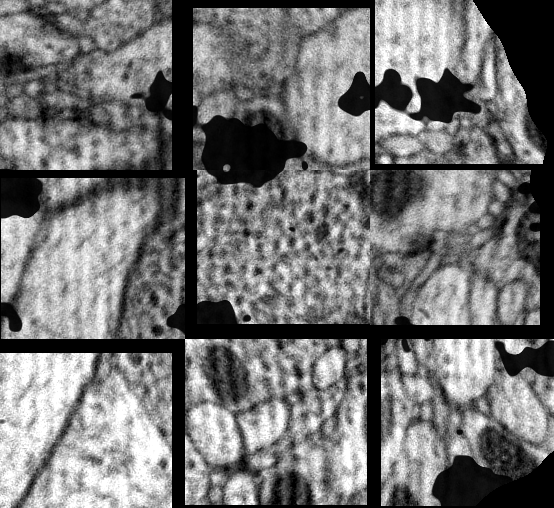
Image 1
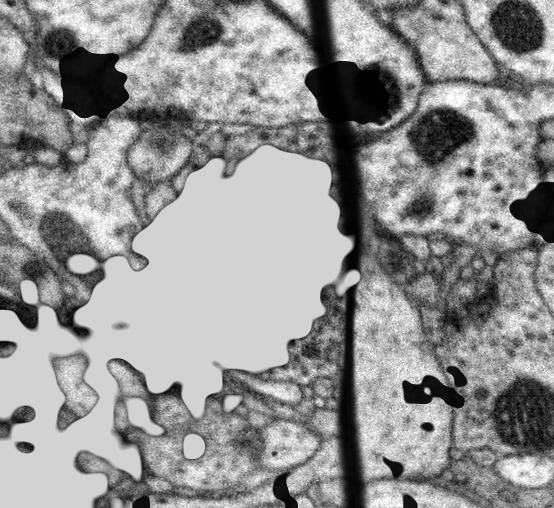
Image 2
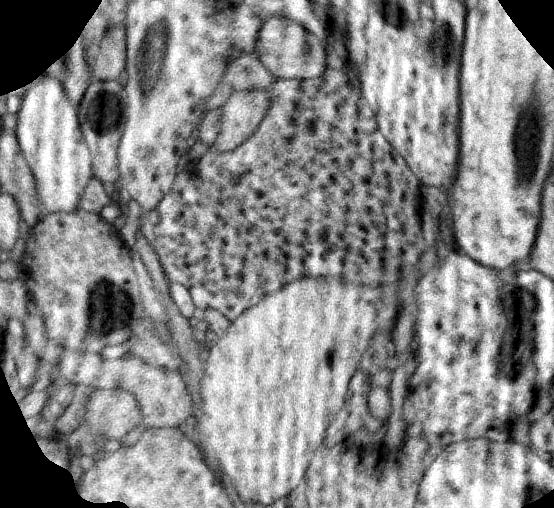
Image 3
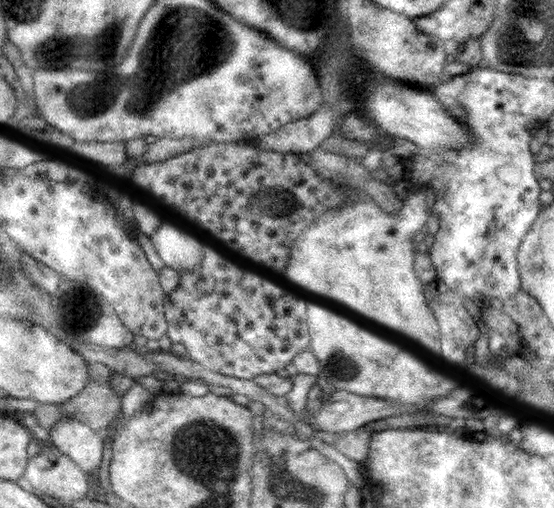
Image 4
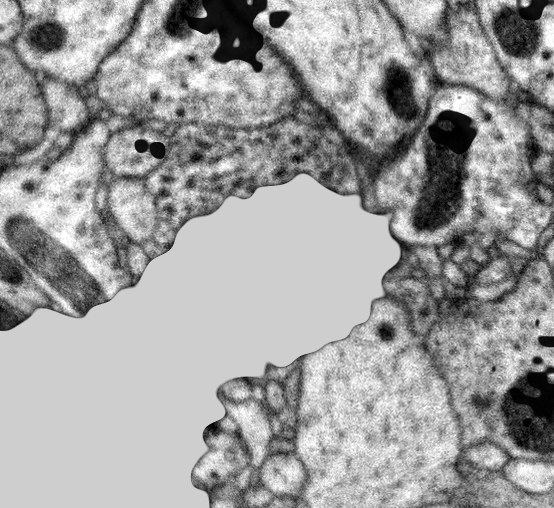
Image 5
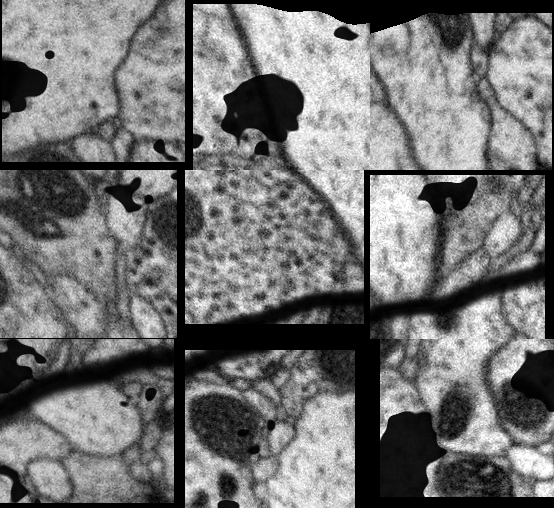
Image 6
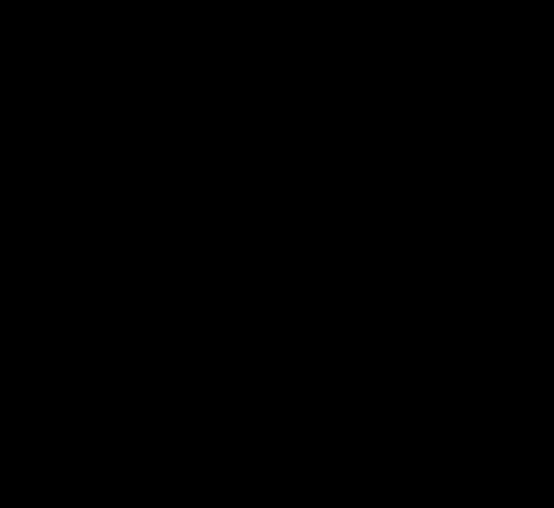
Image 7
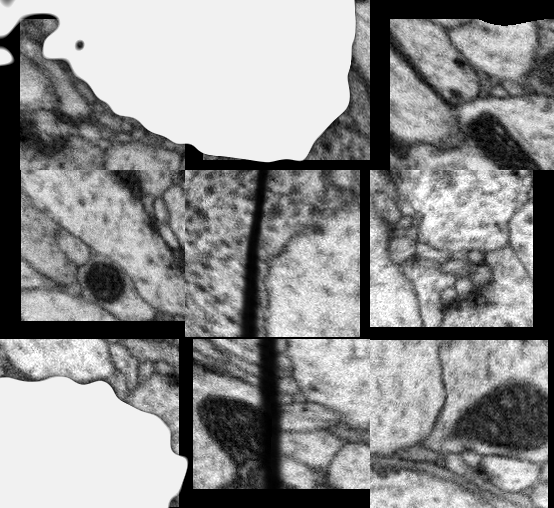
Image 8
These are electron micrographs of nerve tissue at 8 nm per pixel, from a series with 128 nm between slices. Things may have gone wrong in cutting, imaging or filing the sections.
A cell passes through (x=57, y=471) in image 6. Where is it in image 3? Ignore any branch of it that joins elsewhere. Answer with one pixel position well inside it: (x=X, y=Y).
(x=4, y=213)

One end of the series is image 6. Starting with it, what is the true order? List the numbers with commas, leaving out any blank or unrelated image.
6, 1, 5, 2, 3, 8, 4

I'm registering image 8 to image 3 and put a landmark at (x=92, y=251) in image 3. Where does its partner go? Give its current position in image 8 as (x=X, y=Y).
(x=172, y=408)

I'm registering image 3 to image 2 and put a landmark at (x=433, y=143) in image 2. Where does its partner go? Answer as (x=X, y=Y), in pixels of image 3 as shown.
(x=488, y=298)

